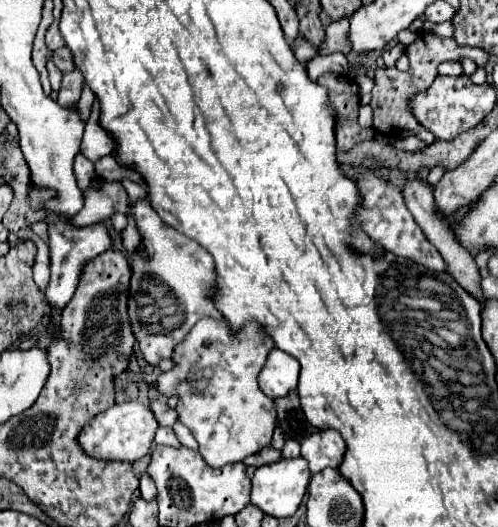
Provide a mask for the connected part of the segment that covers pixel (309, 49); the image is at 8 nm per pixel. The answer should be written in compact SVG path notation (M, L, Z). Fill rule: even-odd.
M295 37L293 41L293 53L297 57L299 63L309 63L315 55L317 55L317 49L313 49L313 45L309 45L309 41L305 41L305 37Z

